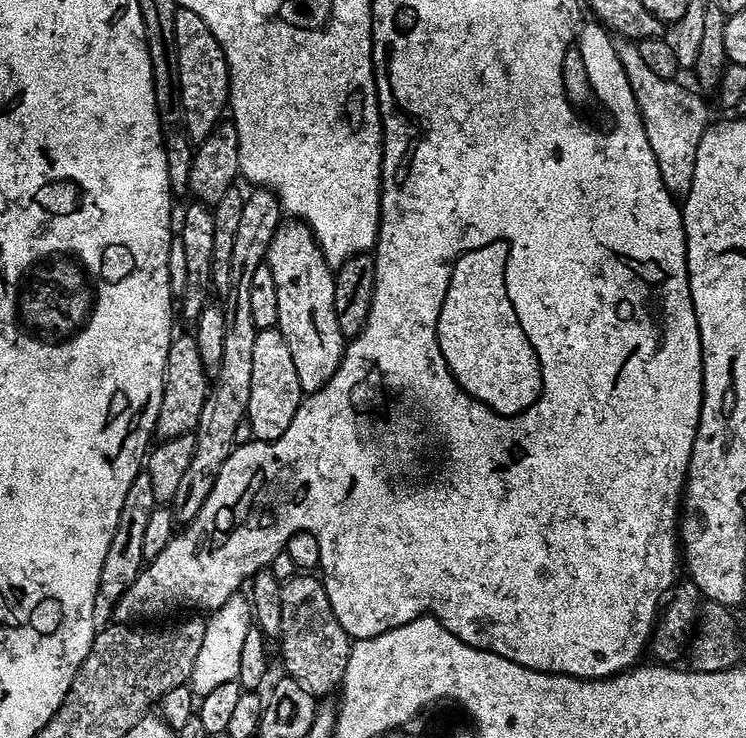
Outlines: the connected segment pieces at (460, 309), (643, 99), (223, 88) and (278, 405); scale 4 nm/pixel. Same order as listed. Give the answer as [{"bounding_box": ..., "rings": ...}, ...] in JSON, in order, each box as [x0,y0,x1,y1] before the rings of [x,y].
[{"bounding_box":[436,240,544,416],"rings":[[[495,240],[481,248],[463,252],[452,267],[450,286],[438,314],[436,337],[438,346],[446,358],[452,376],[458,386],[475,400],[481,400],[487,408],[499,416],[516,416],[539,398],[544,383],[540,369],[540,355],[526,338],[524,321],[510,295],[510,269],[508,266],[508,241]]]},{"bounding_box":[615,38,710,198],"rings":[[[620,38],[615,41],[615,46],[616,60],[622,62],[622,70],[626,70],[630,90],[634,90],[636,105],[646,126],[646,138],[650,138],[650,150],[654,150],[654,158],[658,158],[662,182],[673,197],[683,198],[687,196],[690,182],[694,178],[694,158],[698,158],[698,142],[702,142],[702,134],[710,123],[708,108],[699,96],[699,91],[696,93],[683,88],[676,78],[658,78],[658,74],[654,74],[654,70],[650,70],[650,66],[646,66],[646,61],[642,59],[639,43]]]},{"bounding_box":[174,7,228,142],"rings":[[[177,7],[174,18],[176,57],[180,71],[180,97],[184,107],[184,121],[193,142],[206,139],[214,125],[220,123],[226,112],[228,98],[228,63],[218,46],[218,38],[210,34],[210,26],[190,10]]]},{"bounding_box":[246,328,302,440],"rings":[[[261,328],[254,338],[254,362],[250,381],[250,406],[246,422],[253,437],[258,440],[277,440],[286,434],[286,426],[298,410],[302,399],[298,373],[294,370],[294,357],[282,338],[280,329]]]}]

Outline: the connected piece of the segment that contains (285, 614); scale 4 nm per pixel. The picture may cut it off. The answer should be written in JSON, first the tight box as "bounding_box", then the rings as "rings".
{"bounding_box":[278,574,352,698],"rings":[[[297,574],[281,583],[282,626],[278,643],[284,659],[283,671],[292,676],[311,696],[324,698],[328,691],[339,689],[352,649],[350,637],[342,630],[342,622],[334,618],[330,598],[326,598],[323,579],[312,574]]]}

